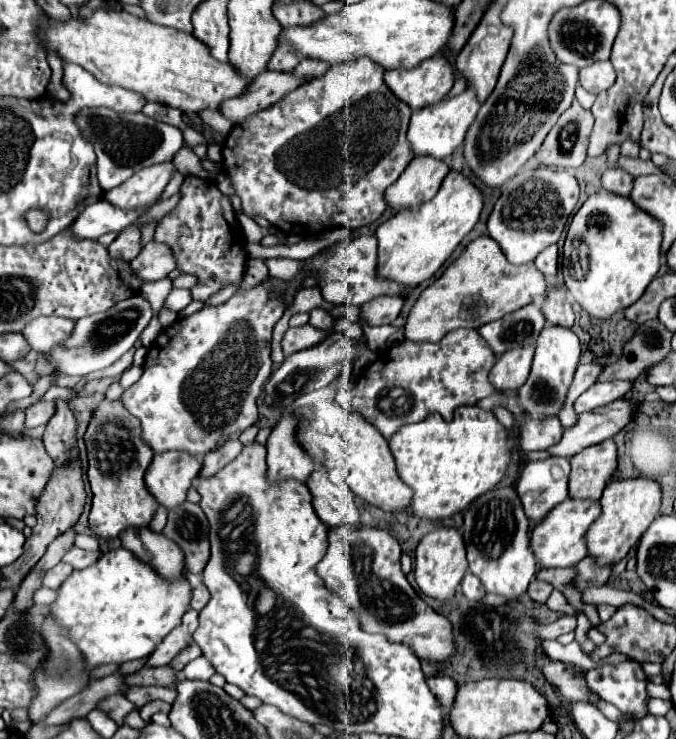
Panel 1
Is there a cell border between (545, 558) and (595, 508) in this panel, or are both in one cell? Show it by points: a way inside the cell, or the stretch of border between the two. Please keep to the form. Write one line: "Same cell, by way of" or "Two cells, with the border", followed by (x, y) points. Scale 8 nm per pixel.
Same cell, by way of (568, 520), (586, 518)

